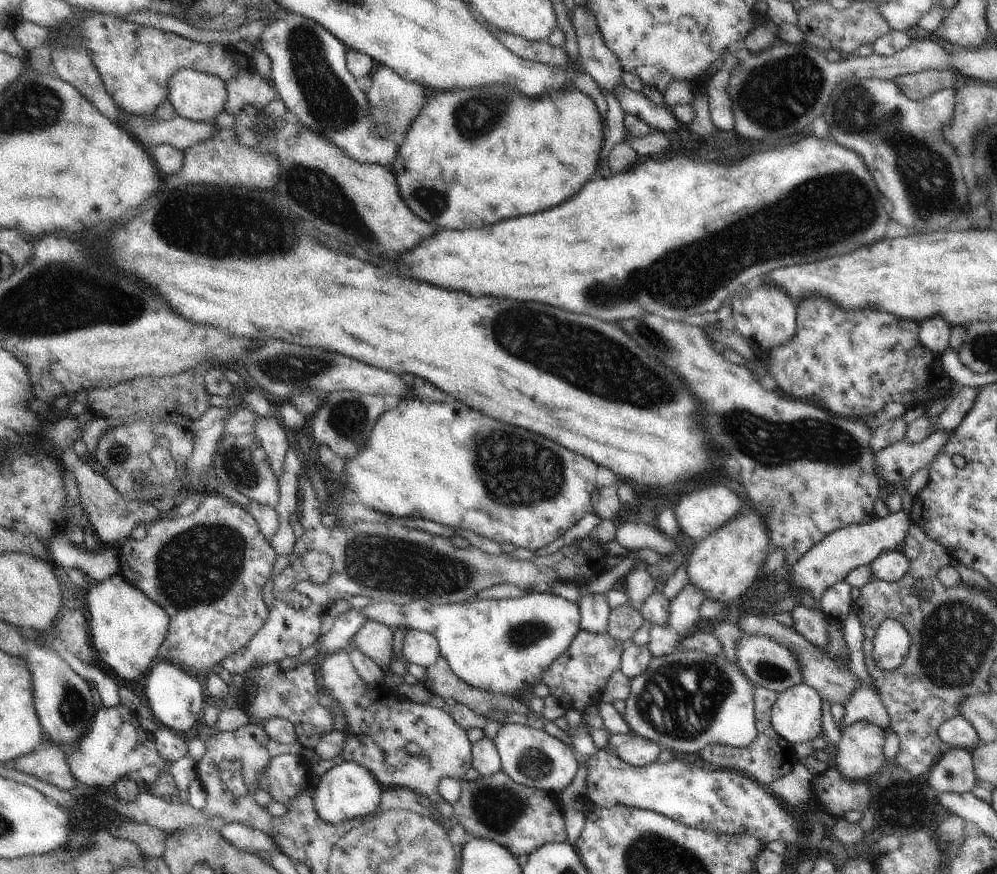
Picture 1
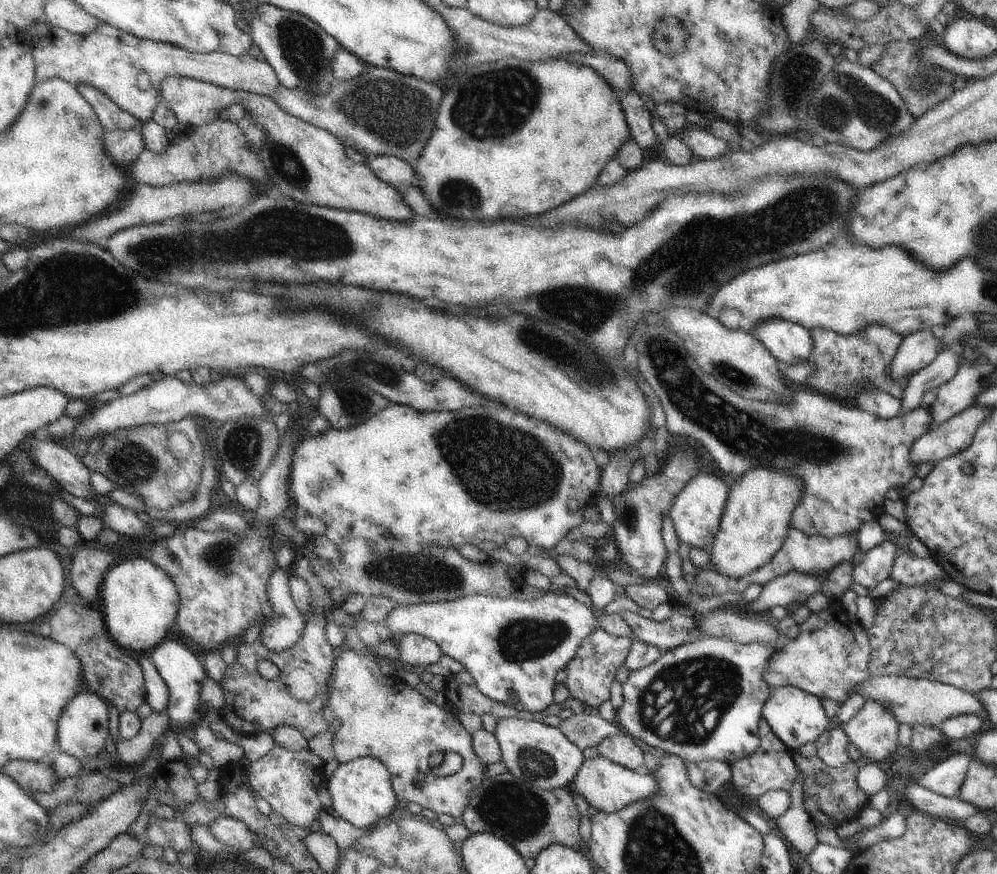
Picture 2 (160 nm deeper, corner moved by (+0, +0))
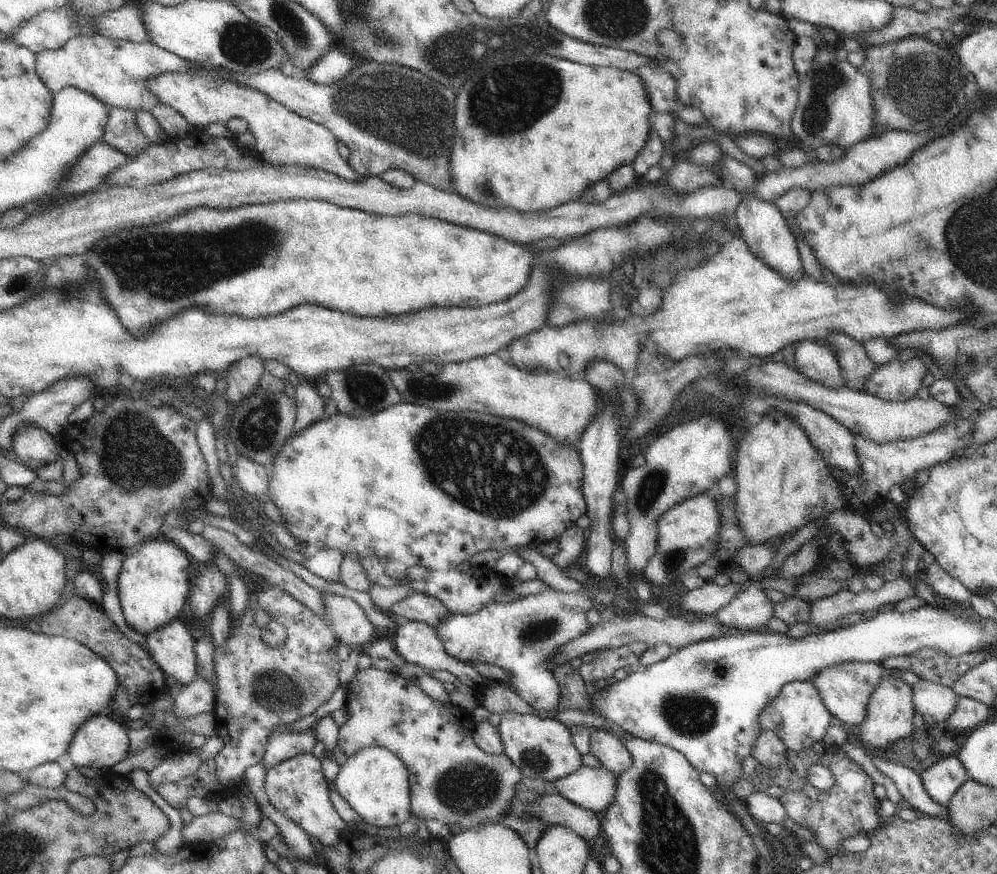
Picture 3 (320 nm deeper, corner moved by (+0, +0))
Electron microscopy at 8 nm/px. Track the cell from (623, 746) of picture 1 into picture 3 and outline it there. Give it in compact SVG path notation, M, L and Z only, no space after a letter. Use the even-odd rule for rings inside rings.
M596 728L591 732L589 753L617 776L627 771L633 761L630 751L622 744L619 736L606 729Z

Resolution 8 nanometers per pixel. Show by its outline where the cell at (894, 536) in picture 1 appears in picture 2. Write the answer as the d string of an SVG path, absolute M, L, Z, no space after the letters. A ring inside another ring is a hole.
M791 572L771 580L764 586L763 591L751 603L747 603L747 611L755 614L755 619L766 612L770 612L774 606L787 608L792 602L805 603L807 598L820 592L821 584L827 577L809 577L804 573Z

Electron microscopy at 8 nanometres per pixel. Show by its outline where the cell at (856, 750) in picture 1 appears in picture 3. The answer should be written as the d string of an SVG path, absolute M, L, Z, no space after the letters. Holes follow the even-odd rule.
M886 675L881 677L875 691L870 697L866 720L856 728L862 742L869 751L890 746L900 738L908 737L914 728L915 706L913 705L913 688L902 678Z

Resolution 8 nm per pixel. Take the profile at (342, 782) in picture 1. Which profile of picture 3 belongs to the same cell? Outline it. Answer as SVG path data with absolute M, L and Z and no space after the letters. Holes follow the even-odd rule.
M368 746L340 766L333 786L370 826L395 831L397 826L413 817L409 776L407 766L394 752L380 746Z

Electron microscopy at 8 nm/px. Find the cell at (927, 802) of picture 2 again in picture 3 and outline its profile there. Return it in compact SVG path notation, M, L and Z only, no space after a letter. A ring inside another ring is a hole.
M876 756L871 757L879 770L895 784L901 794L902 803L913 807L921 816L946 817L949 808L940 806L930 798L922 784L921 775L916 774L912 768L882 762Z

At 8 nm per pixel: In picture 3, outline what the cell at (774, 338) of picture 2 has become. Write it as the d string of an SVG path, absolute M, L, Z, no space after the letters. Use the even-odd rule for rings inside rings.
M812 339L798 342L795 369L807 379L830 389L841 389L844 386L837 356L828 346L820 346Z

